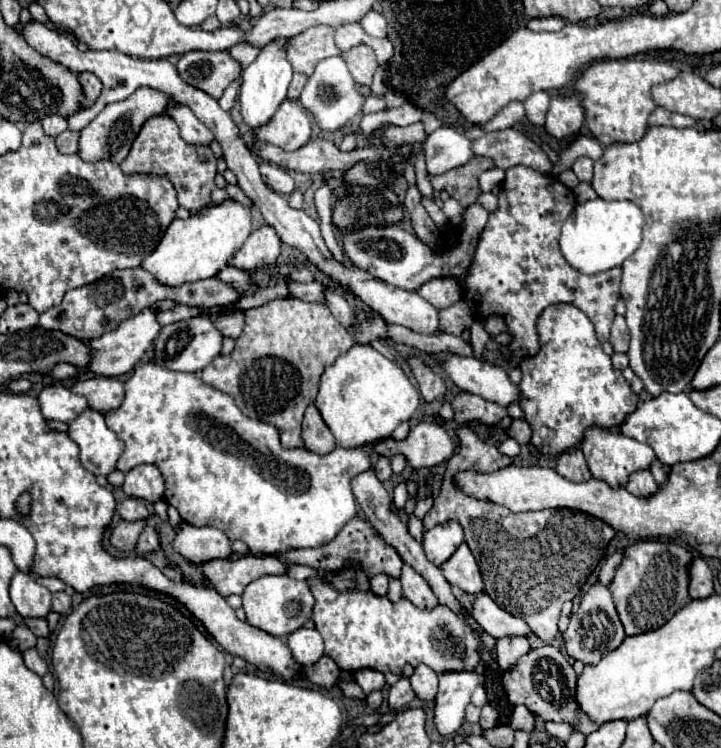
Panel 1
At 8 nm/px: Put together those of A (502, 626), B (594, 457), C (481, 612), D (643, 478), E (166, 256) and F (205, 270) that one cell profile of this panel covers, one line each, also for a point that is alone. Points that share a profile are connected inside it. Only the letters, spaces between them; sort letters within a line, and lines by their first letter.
A C
B
D
E F

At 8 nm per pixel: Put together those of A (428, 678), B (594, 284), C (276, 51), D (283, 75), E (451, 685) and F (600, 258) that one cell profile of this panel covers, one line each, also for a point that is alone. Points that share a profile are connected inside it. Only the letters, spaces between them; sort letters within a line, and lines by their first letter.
A
B
C D
E
F

